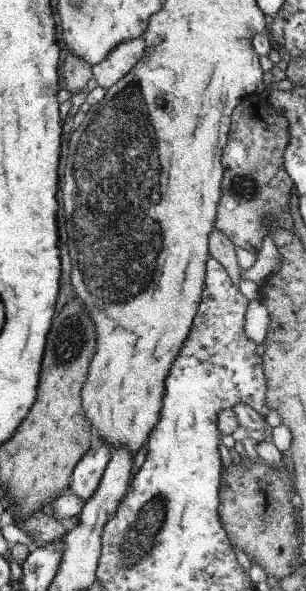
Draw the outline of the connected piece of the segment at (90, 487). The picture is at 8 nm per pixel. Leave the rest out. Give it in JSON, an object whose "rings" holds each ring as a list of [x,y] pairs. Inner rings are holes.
{"rings":[[[94,437],[94,443],[90,450],[74,467],[67,493],[82,498],[85,503],[86,500],[90,500],[100,484],[100,478],[102,478],[108,462],[110,462],[112,450],[112,446],[108,442]]]}

